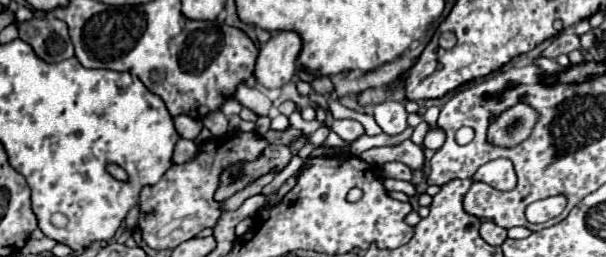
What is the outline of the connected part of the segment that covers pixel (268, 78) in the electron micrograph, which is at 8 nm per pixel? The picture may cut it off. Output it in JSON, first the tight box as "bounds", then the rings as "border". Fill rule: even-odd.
{"bounds":[254,31,302,89],"border":[[[276,31],[276,33],[272,33],[270,41],[266,45],[262,45],[258,61],[256,61],[254,75],[256,75],[258,83],[264,85],[266,89],[284,87],[292,79],[292,75],[296,73],[296,59],[300,55],[300,49],[302,49],[302,39],[296,31]]]}

